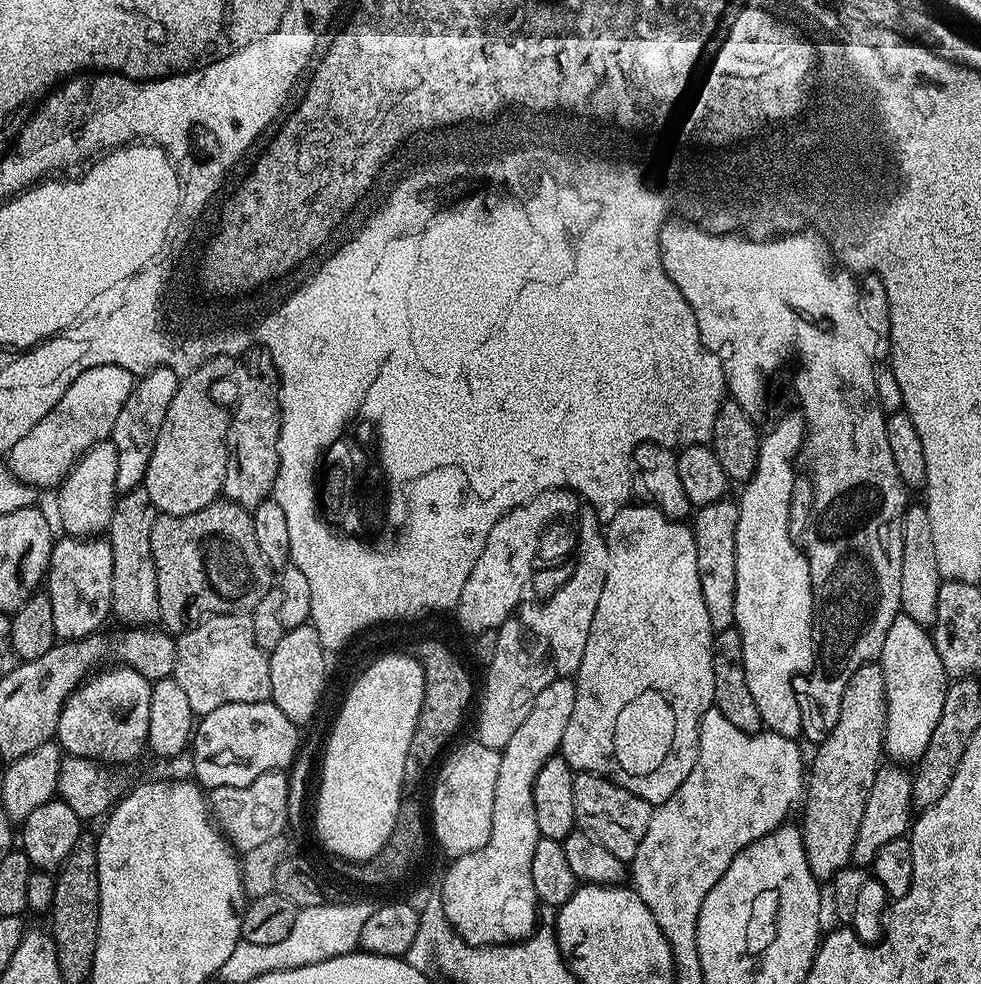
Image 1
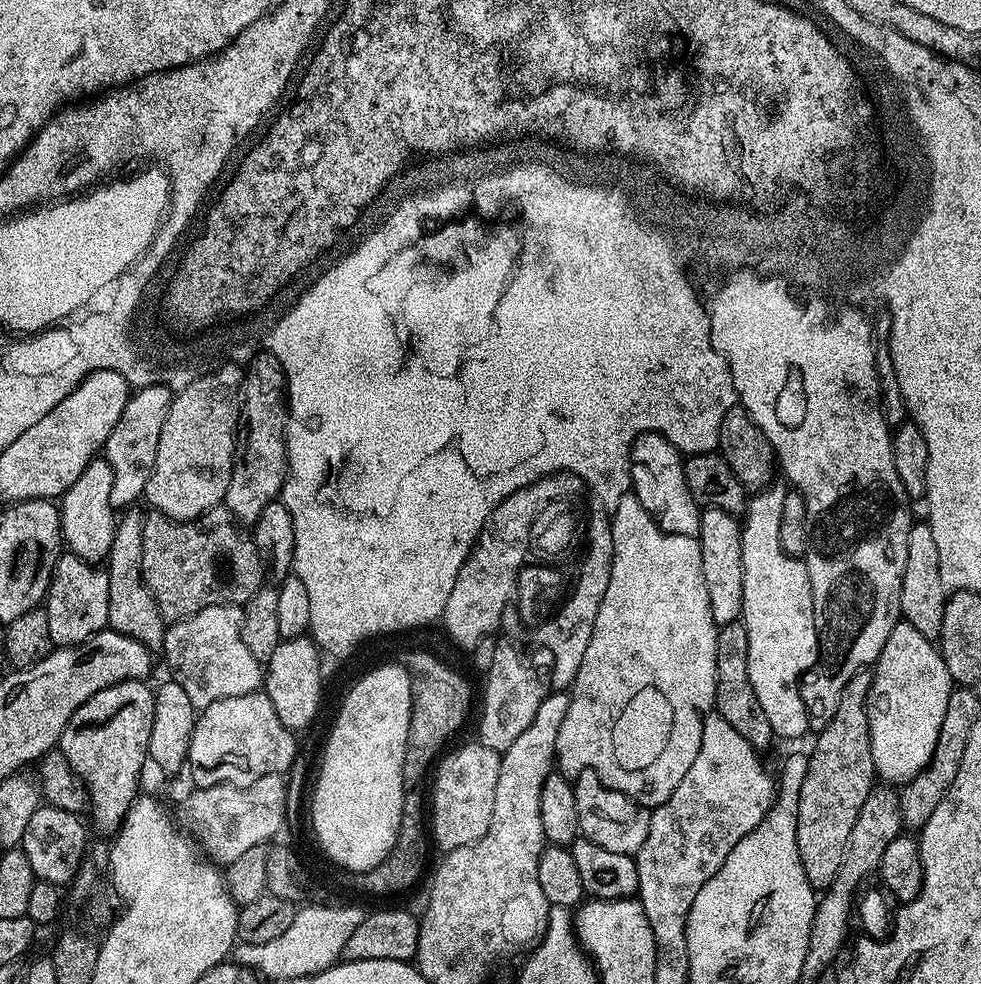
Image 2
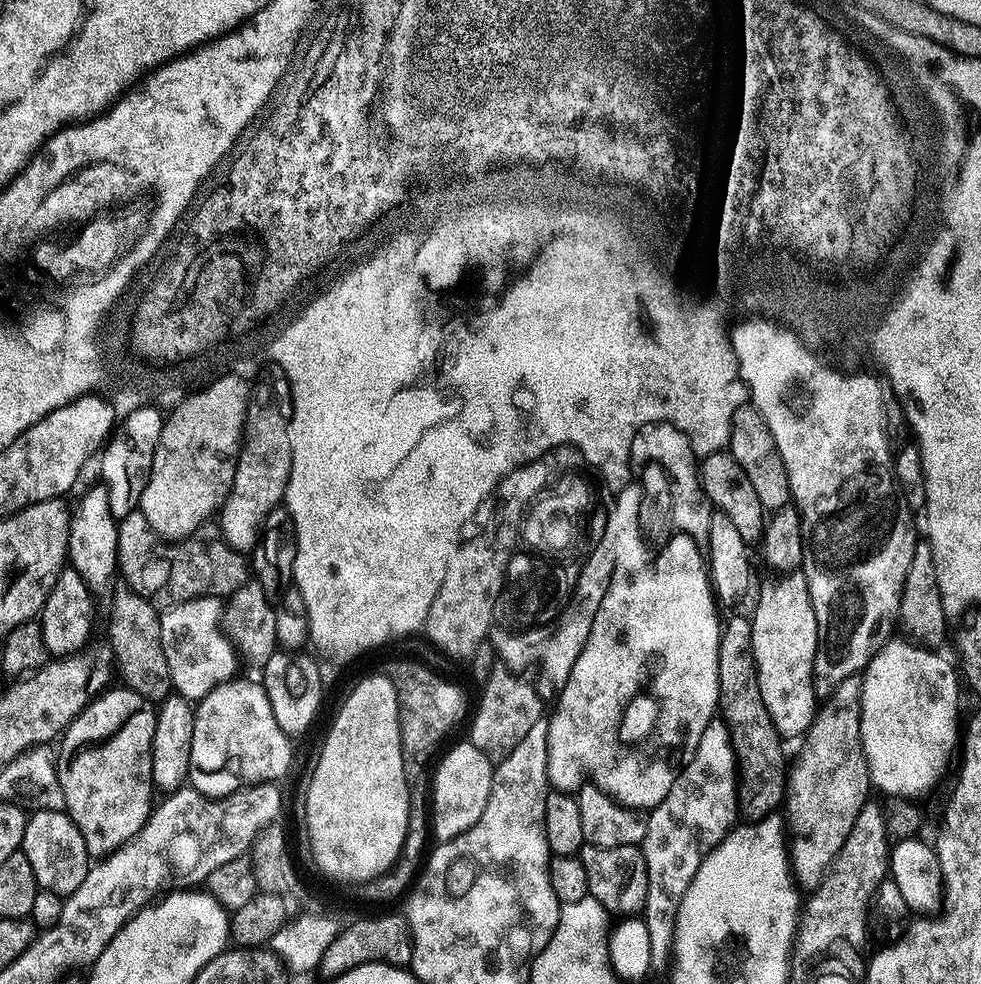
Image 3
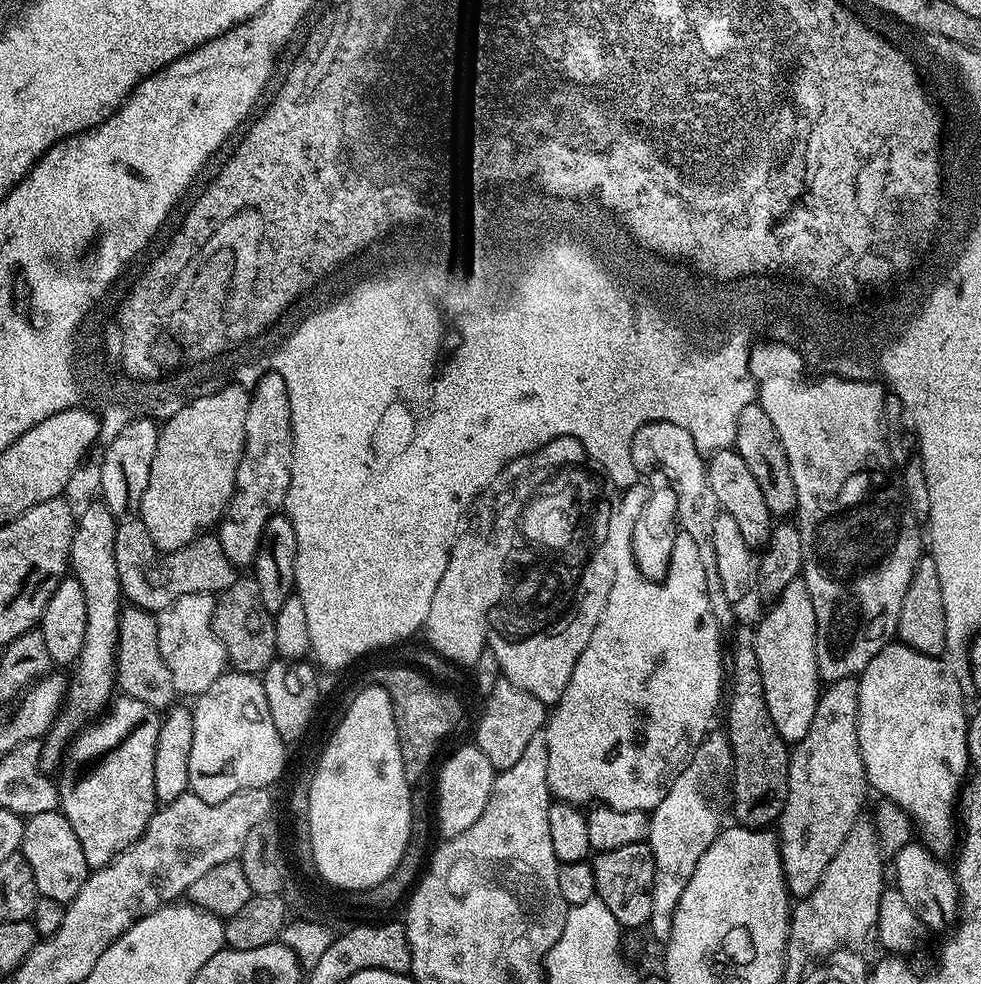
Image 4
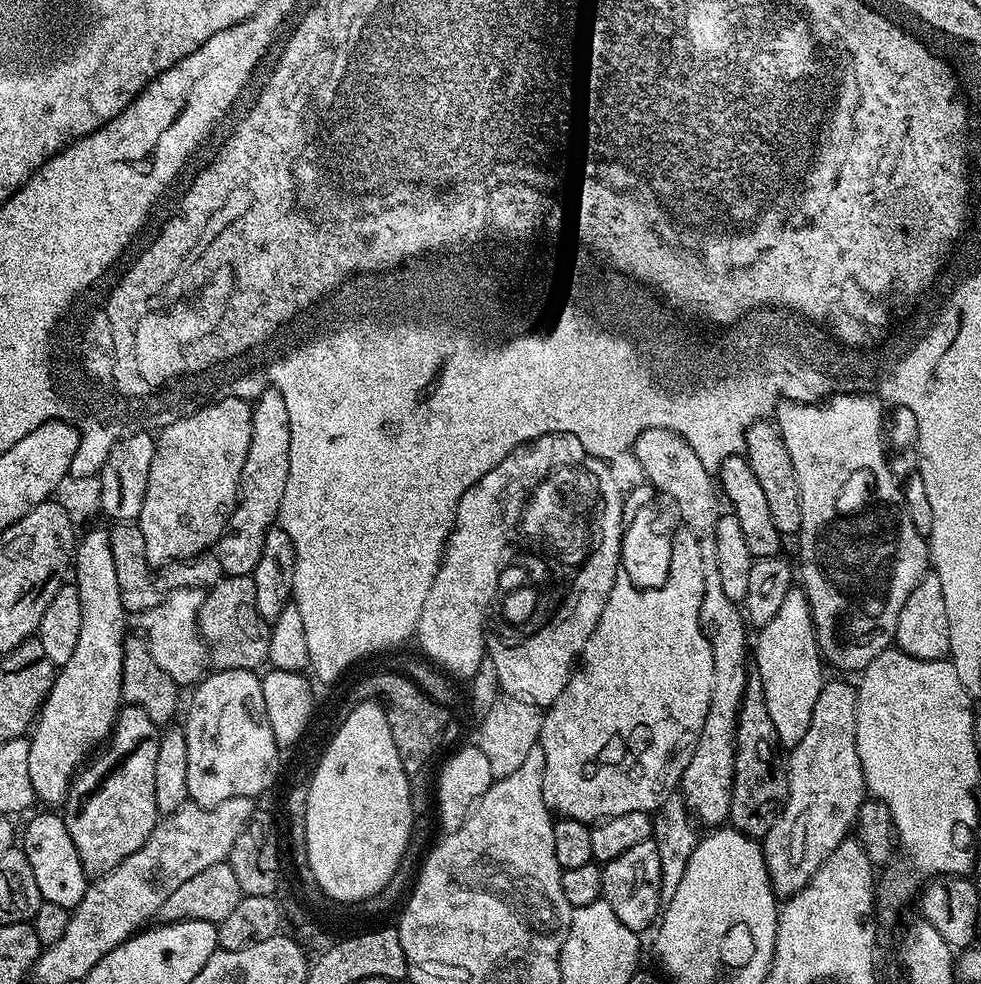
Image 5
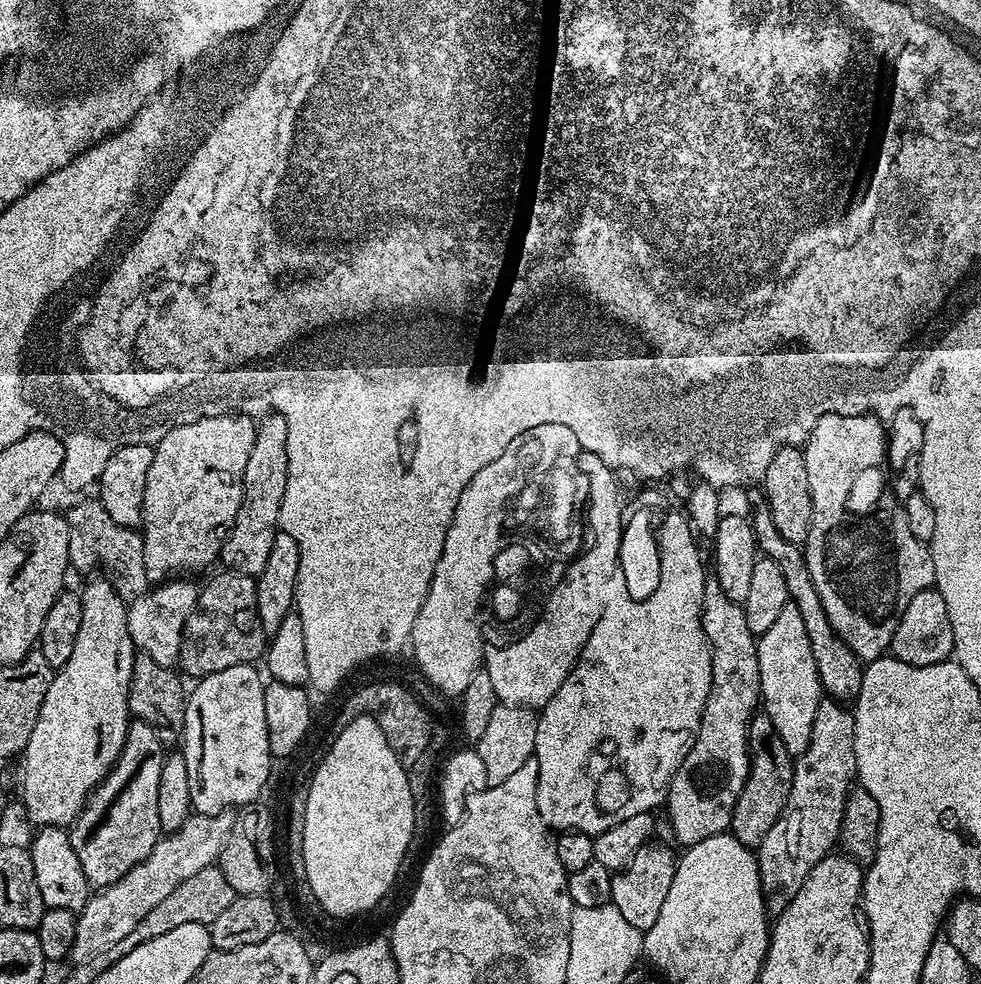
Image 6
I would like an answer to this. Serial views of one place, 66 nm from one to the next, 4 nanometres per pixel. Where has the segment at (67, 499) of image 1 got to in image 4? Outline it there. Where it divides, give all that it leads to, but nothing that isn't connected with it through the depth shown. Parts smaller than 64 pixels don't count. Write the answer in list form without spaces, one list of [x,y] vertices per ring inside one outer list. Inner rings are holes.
[[[95,502],[89,506],[85,513],[78,517],[76,533],[70,546],[70,572],[82,586],[86,594],[86,642],[82,646],[80,659],[74,665],[72,678],[67,685],[66,703],[62,711],[55,719],[55,723],[49,729],[46,739],[43,741],[43,767],[52,768],[56,763],[61,763],[66,752],[66,745],[73,739],[72,728],[79,729],[87,716],[95,717],[113,699],[114,681],[116,679],[116,643],[120,637],[120,613],[122,611],[122,593],[118,582],[118,562],[114,558],[114,538],[116,537],[117,517],[112,515],[111,510],[103,502]]]

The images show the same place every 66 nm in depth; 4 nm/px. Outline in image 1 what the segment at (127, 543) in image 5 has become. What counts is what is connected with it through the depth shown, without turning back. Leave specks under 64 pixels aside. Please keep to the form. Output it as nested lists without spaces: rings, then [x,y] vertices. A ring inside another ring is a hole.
[[[223,498],[215,500],[210,502],[210,506],[202,506],[202,510],[198,510],[194,514],[186,514],[185,516],[157,515],[154,522],[154,530],[150,530],[150,550],[154,554],[154,566],[156,567],[156,577],[158,578],[159,623],[172,634],[182,633],[191,628],[193,624],[199,624],[201,620],[209,616],[224,616],[227,612],[235,612],[237,614],[251,613],[252,609],[258,606],[260,599],[274,586],[274,569],[268,565],[261,548],[258,547],[258,538],[254,535],[254,522],[252,521],[251,511],[232,500]]]

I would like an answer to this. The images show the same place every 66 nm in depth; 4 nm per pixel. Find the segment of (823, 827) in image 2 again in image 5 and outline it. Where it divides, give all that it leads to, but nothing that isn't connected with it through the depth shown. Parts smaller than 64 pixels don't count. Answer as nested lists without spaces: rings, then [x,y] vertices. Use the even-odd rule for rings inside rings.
[[[825,679],[822,690],[818,694],[818,702],[814,702],[814,714],[810,717],[810,730],[798,746],[790,749],[787,757],[788,766],[788,800],[784,803],[778,822],[762,838],[762,847],[766,866],[770,874],[772,889],[777,897],[787,898],[798,894],[814,878],[818,866],[838,850],[838,846],[849,839],[856,823],[856,815],[866,799],[866,785],[862,762],[858,758],[858,742],[856,741],[856,689],[855,683],[847,684],[844,680]]]

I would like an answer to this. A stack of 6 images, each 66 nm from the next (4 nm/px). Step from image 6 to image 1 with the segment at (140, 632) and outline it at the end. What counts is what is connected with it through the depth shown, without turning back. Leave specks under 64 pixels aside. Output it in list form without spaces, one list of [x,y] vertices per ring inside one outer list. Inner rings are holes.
[[[227,612],[224,616],[209,616],[193,624],[191,628],[179,633],[176,641],[176,670],[174,678],[182,690],[186,690],[186,699],[196,716],[210,713],[230,702],[262,702],[272,699],[270,690],[270,666],[268,653],[254,642],[252,617],[248,614]]]

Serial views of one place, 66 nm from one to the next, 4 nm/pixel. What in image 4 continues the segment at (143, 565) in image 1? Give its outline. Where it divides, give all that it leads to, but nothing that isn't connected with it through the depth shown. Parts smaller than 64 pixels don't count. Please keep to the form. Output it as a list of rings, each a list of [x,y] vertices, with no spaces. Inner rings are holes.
[[[128,606],[120,613],[120,637],[116,643],[115,683],[123,695],[134,698],[138,702],[146,702],[146,706],[157,710],[168,710],[172,708],[174,701],[177,699],[178,693],[174,686],[174,678],[170,678],[170,670],[158,650],[158,626],[156,625],[156,616],[144,608]]]

